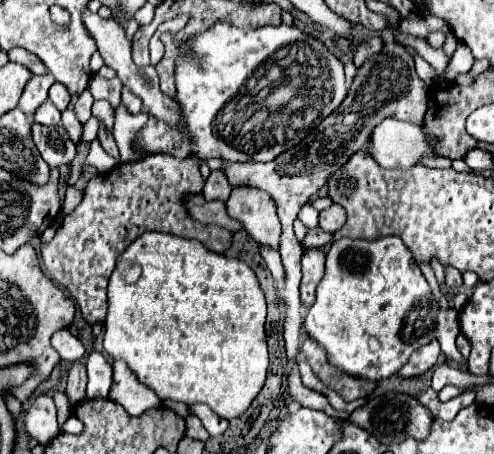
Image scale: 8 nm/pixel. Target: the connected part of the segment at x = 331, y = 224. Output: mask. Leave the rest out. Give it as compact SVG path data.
M330 205L328 209L320 211L320 227L328 233L334 233L336 229L340 229L346 223L346 211L340 205Z

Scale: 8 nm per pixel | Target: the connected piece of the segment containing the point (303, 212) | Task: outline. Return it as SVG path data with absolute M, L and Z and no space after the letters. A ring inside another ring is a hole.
M306 203L306 205L300 209L298 219L300 219L308 229L312 229L312 227L318 225L318 211L316 211L310 203Z

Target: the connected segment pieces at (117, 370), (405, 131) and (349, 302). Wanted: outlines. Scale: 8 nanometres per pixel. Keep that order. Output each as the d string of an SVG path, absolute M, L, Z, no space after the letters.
M114 361L112 373L114 375L112 375L112 387L108 399L122 405L128 411L128 415L136 417L152 407L160 407L158 395L152 389L140 385L136 375L130 371L130 367L124 361Z
M384 119L376 127L368 151L386 169L408 169L416 165L422 155L434 155L420 125L396 119Z
M382 237L374 241L334 241L330 251L326 253L326 275L316 287L316 301L306 315L304 331L328 351L328 361L334 367L340 367L350 375L370 381L392 377L408 361L412 351L430 343L432 339L440 343L444 355L450 355L454 361L464 363L464 357L454 343L460 333L458 313L440 307L440 303L432 295L430 285L420 273L412 251L400 237Z

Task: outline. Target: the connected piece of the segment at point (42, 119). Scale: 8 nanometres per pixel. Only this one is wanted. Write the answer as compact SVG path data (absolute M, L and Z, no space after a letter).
M44 101L34 113L34 121L40 125L58 125L60 123L60 111L50 101Z

